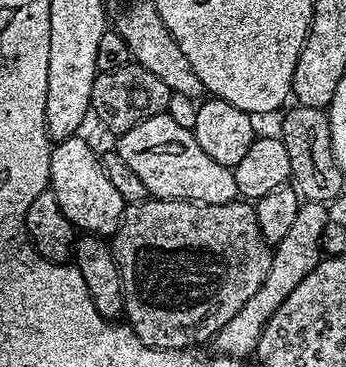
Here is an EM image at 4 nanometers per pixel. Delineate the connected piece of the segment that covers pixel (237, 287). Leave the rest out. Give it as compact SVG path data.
M146 198L140 200L138 204L126 204L125 213L121 215L121 224L111 237L111 247L113 261L116 262L121 275L123 316L128 327L132 328L133 333L147 346L166 350L189 350L194 347L192 344L201 344L204 340L205 343L212 341L217 331L223 326L227 326L227 322L231 322L231 318L235 318L235 314L239 314L239 310L243 310L243 306L247 306L247 302L253 297L255 290L259 290L263 286L263 282L267 278L267 270L271 270L273 261L271 246L265 241L259 230L256 207L241 198L226 204L198 204L195 200L158 200L156 198Z

